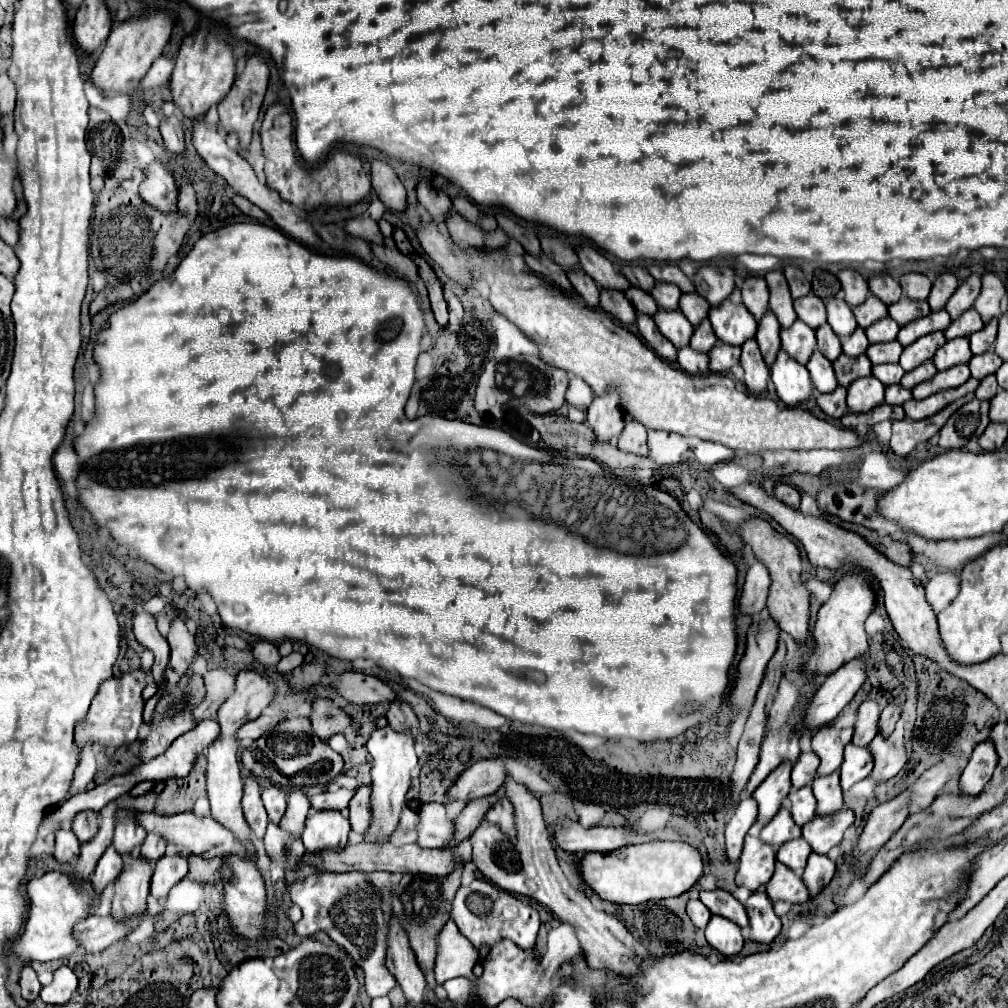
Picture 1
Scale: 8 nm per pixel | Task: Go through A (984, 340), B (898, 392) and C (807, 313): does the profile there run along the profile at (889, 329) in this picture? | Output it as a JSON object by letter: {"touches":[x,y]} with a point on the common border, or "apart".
{"A":"apart","B":"apart","C":"apart"}

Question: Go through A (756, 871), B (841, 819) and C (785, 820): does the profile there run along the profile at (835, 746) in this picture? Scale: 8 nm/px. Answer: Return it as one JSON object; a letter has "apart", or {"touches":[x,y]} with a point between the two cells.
{"A":"apart","B":"apart","C":"apart"}

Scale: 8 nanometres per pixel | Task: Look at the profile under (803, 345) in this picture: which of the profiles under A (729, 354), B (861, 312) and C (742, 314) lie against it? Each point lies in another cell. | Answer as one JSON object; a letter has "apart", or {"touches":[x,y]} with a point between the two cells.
{"A":"apart","B":"apart","C":"apart"}

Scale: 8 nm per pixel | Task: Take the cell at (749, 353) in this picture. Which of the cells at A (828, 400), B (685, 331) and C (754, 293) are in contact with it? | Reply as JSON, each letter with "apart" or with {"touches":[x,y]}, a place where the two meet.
{"A":"apart","B":"apart","C":"apart"}

